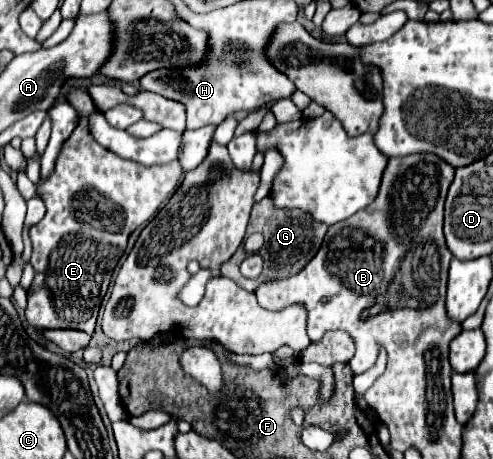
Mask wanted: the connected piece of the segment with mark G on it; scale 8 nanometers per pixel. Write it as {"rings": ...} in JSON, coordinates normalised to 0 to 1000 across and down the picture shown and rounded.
{"rings":[[[533,431],[529,440],[521,440],[513,449],[513,462],[509,462],[509,479],[505,479],[505,497],[509,501],[521,501],[538,514],[538,532],[533,540],[525,545],[525,553],[533,558],[538,575],[533,575],[533,593],[525,606],[517,610],[505,610],[505,606],[493,606],[489,593],[473,593],[473,584],[448,584],[452,601],[477,610],[485,623],[493,623],[497,632],[517,632],[525,614],[533,610],[566,610],[566,606],[586,606],[590,593],[606,593],[639,553],[643,545],[651,540],[651,527],[655,527],[655,514],[663,505],[663,492],[651,488],[651,484],[639,484],[623,462],[611,462],[611,458],[574,458],[574,453],[562,453],[554,444],[554,436]]]}

